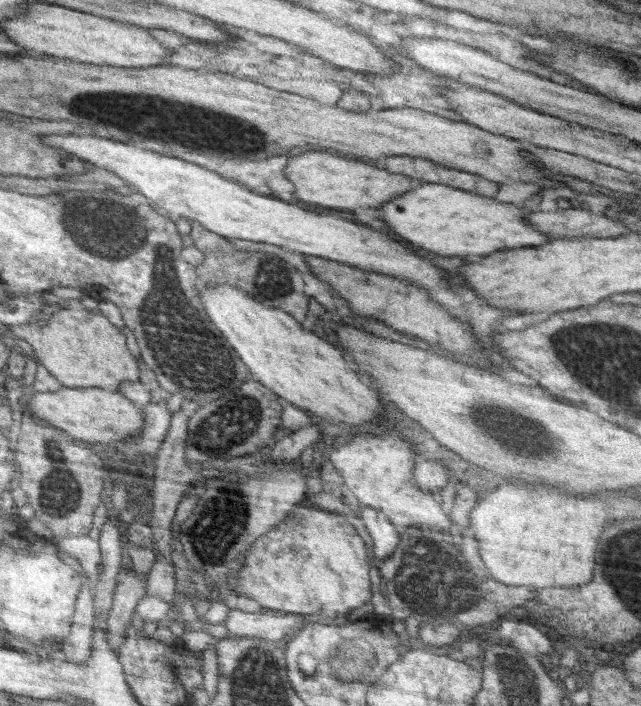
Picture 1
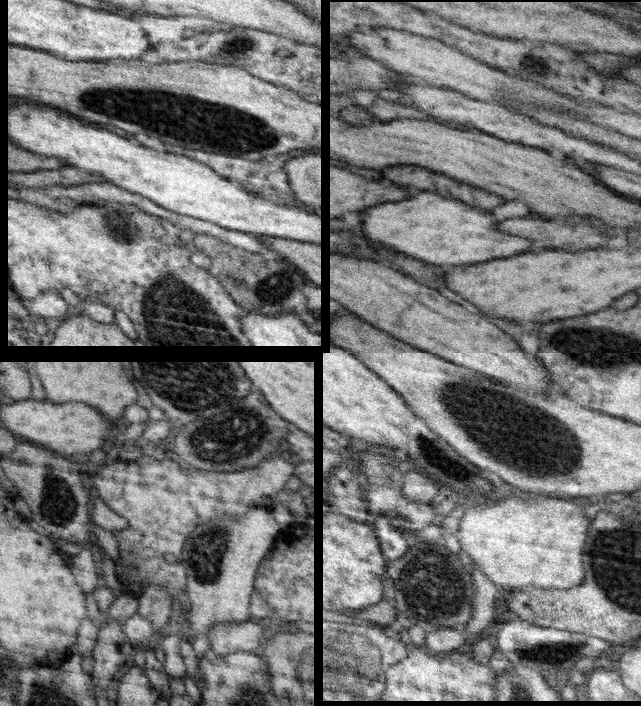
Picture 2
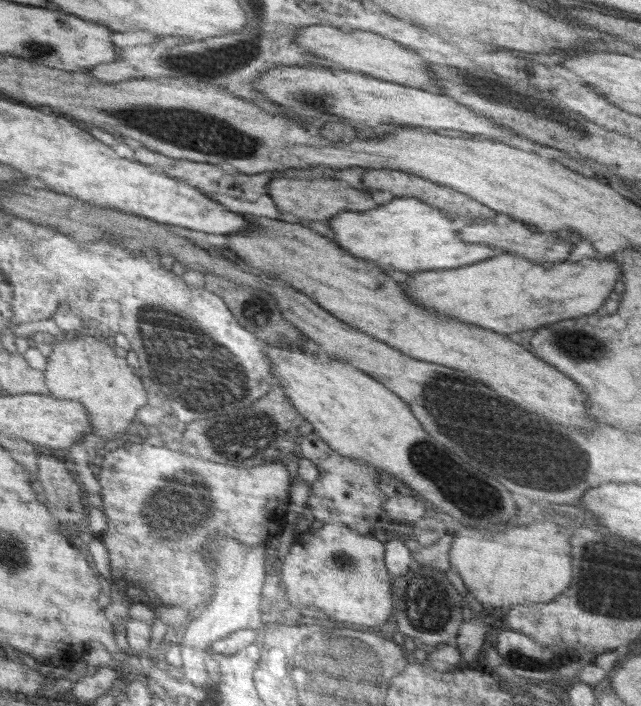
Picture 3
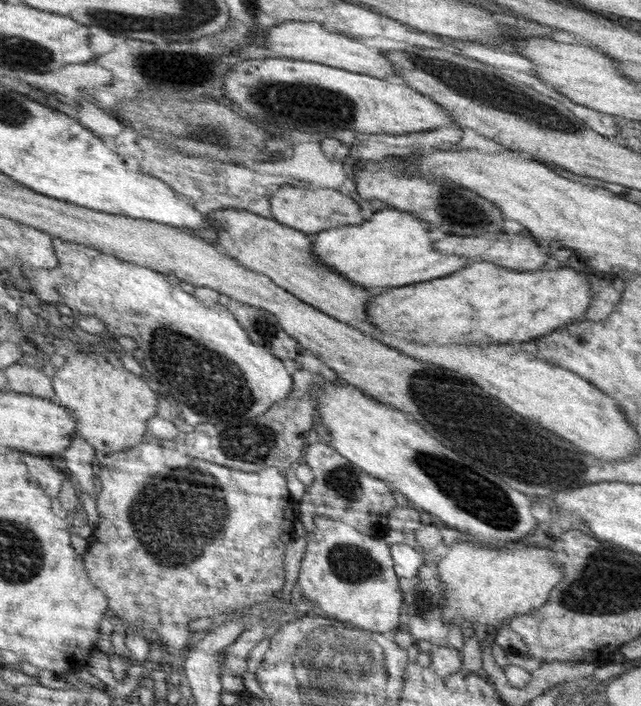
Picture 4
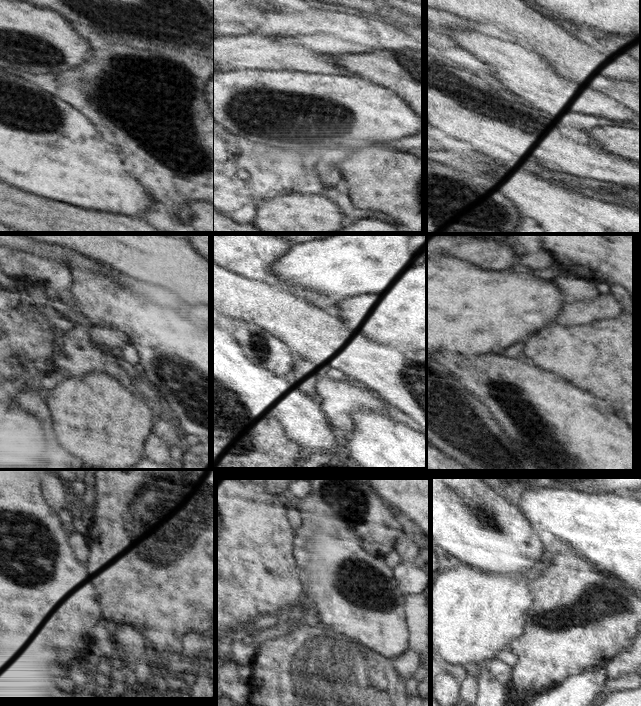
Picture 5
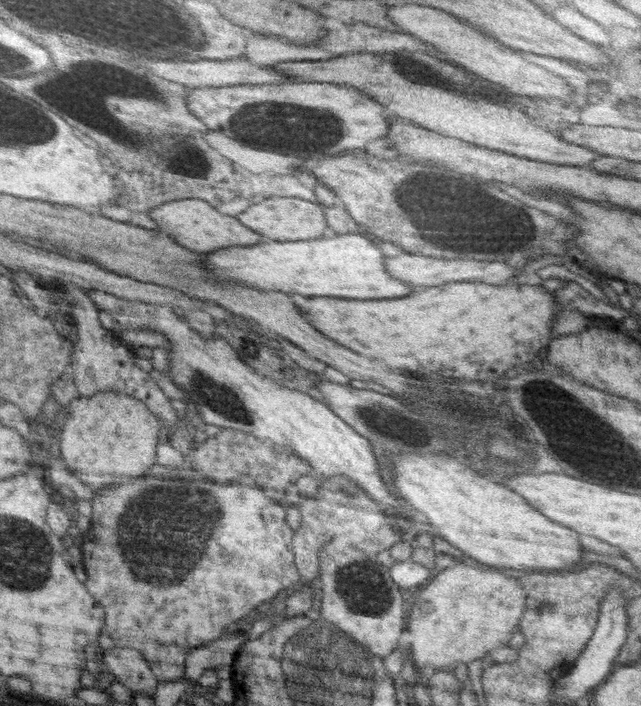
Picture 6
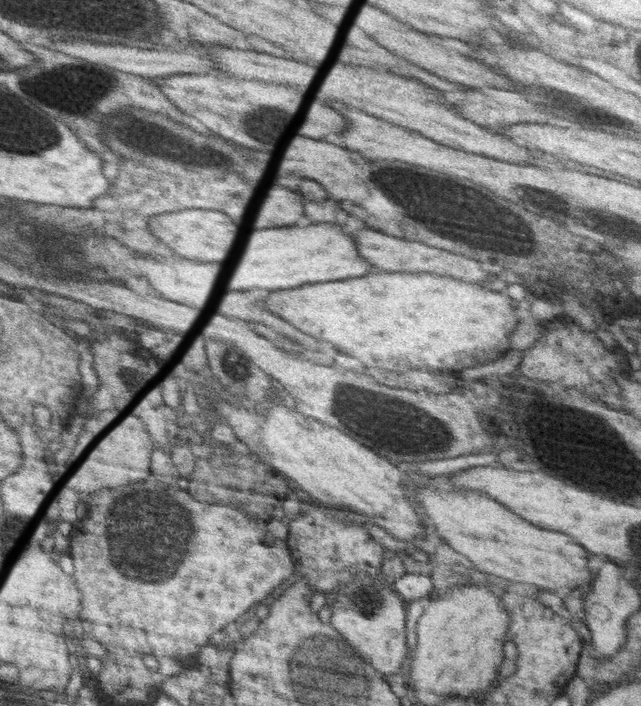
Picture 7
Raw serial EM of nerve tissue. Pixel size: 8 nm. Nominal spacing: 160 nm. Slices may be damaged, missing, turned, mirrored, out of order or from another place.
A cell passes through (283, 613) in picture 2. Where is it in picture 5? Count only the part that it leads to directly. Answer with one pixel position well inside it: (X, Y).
(355, 593)

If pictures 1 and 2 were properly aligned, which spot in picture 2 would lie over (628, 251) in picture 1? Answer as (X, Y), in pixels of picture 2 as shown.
(637, 252)

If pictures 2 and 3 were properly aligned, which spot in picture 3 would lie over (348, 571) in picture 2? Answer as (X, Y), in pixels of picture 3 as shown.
(346, 577)

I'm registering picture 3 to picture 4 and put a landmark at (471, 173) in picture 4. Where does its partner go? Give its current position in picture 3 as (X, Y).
(472, 173)

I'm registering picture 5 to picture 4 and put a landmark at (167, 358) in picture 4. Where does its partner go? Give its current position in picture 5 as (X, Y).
(159, 363)

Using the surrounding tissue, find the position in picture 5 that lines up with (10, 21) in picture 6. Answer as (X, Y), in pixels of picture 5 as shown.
(30, 14)

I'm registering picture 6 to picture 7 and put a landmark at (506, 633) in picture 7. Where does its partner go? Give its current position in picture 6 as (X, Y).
(509, 625)

